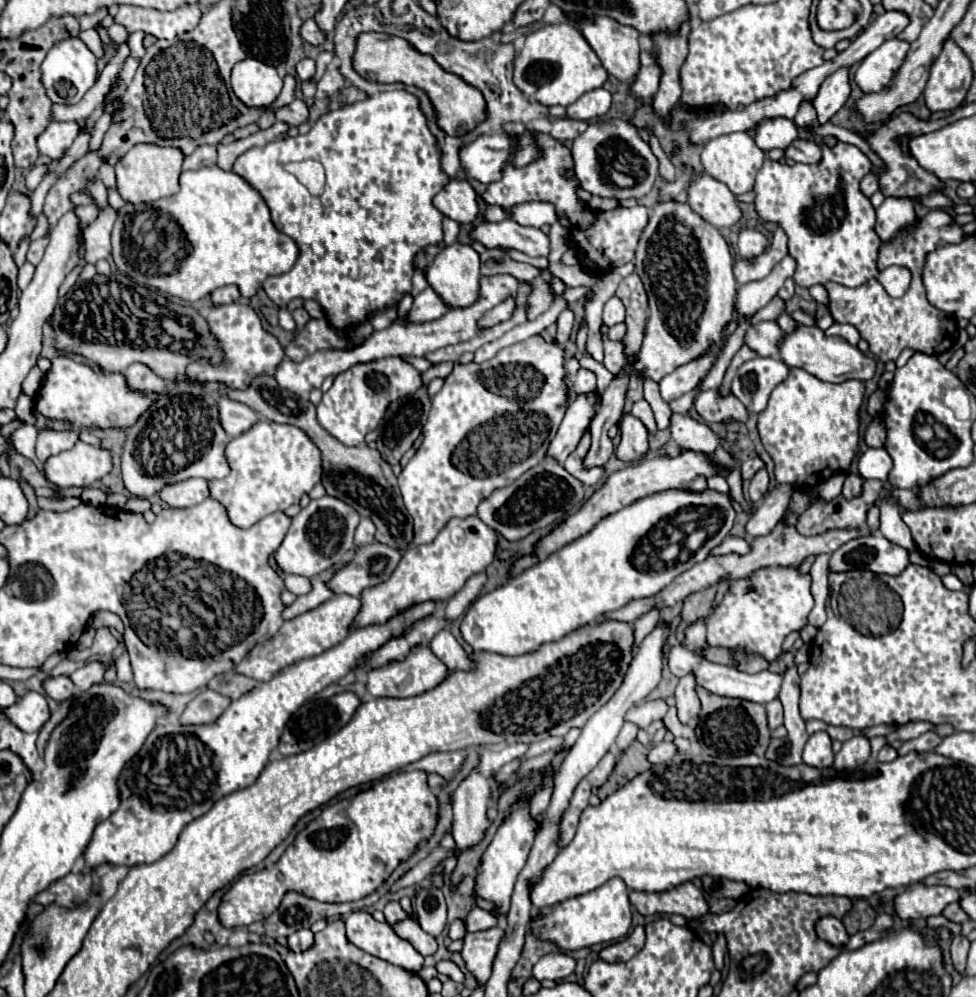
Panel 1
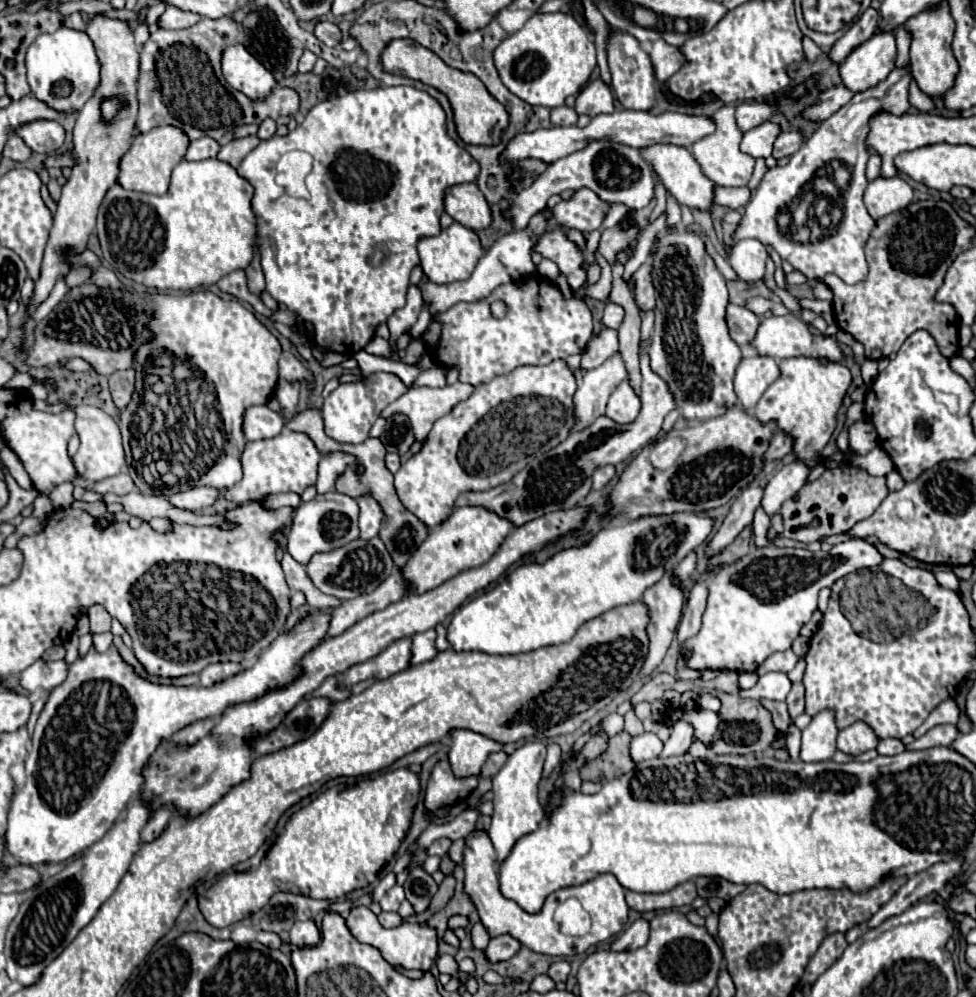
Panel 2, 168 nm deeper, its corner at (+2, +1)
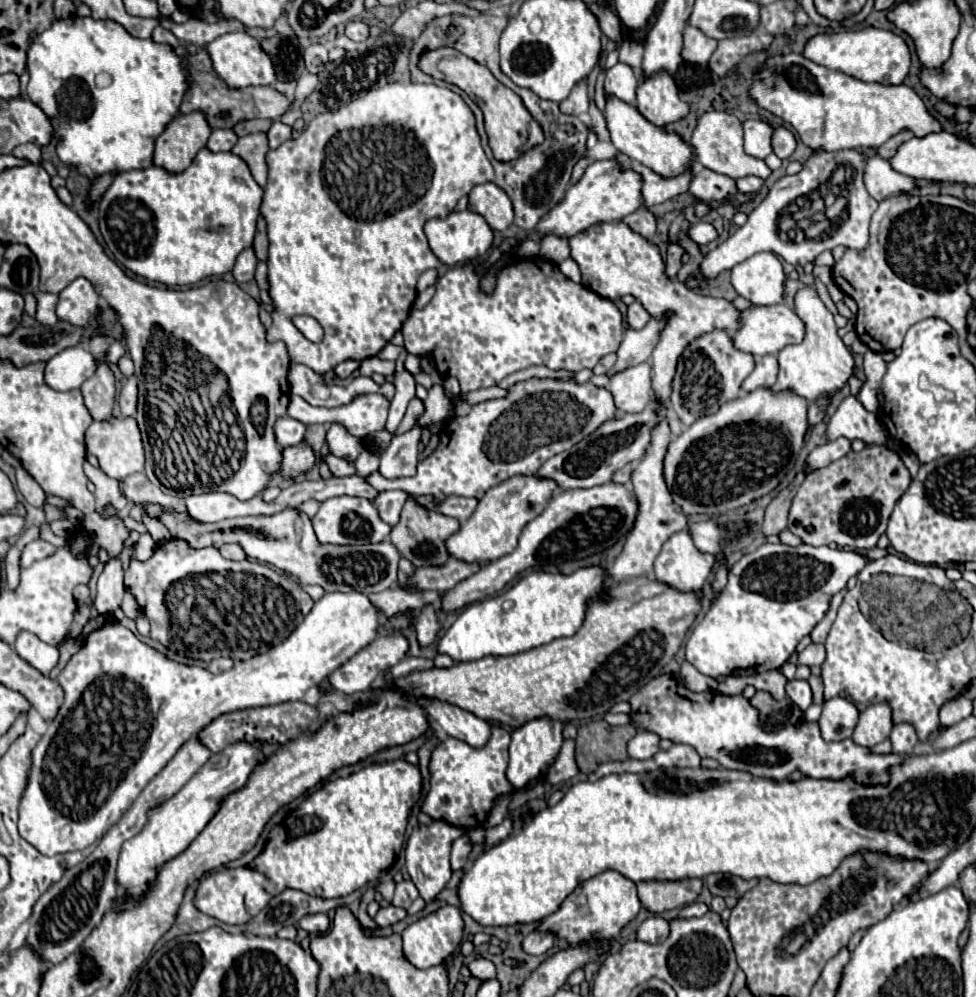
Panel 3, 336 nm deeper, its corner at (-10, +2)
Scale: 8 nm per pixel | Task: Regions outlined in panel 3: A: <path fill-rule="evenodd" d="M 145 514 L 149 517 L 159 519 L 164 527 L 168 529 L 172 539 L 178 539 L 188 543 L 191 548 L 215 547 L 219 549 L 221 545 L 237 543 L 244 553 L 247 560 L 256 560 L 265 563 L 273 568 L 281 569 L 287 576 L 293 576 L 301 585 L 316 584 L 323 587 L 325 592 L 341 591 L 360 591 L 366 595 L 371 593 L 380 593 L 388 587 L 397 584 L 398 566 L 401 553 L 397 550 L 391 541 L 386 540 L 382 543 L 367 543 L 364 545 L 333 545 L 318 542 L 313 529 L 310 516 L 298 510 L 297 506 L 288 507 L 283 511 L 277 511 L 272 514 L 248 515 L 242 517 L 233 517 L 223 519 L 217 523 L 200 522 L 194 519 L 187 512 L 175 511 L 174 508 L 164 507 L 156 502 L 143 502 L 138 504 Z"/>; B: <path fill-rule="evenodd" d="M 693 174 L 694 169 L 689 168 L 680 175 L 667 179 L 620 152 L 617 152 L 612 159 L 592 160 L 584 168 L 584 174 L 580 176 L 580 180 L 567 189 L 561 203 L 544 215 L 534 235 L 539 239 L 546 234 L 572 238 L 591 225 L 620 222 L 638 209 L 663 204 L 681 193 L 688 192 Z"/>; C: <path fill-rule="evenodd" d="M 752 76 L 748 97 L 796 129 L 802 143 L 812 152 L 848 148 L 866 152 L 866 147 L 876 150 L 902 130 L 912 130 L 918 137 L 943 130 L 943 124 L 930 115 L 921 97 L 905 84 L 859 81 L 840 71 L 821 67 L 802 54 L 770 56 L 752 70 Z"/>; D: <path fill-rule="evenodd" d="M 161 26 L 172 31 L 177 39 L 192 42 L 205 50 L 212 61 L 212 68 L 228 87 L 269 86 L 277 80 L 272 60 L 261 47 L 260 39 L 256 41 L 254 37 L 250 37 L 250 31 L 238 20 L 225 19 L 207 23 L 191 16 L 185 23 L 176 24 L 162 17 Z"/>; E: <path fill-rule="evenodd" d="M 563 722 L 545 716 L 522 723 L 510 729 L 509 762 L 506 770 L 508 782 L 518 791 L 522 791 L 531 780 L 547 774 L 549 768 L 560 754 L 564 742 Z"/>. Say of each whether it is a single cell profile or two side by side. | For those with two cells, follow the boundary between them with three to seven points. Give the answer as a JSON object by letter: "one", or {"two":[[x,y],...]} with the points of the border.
{"A":"one","B":{"two":[[615,157],[624,168],[633,169],[640,176],[642,182],[640,192],[644,206]]},"C":"one","D":{"two":[[246,30],[231,30],[219,34],[202,48]]},"E":"one"}

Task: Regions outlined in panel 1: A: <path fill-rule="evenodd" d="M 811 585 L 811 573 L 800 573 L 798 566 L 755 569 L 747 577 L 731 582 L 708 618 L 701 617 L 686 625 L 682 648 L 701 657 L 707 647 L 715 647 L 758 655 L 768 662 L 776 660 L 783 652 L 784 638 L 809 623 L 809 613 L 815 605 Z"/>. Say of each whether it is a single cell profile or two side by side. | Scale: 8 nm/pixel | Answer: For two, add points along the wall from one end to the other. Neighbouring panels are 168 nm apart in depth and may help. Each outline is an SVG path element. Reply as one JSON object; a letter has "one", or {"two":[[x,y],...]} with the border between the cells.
{"A":{"two":[[707,618],[706,643],[709,646]]}}

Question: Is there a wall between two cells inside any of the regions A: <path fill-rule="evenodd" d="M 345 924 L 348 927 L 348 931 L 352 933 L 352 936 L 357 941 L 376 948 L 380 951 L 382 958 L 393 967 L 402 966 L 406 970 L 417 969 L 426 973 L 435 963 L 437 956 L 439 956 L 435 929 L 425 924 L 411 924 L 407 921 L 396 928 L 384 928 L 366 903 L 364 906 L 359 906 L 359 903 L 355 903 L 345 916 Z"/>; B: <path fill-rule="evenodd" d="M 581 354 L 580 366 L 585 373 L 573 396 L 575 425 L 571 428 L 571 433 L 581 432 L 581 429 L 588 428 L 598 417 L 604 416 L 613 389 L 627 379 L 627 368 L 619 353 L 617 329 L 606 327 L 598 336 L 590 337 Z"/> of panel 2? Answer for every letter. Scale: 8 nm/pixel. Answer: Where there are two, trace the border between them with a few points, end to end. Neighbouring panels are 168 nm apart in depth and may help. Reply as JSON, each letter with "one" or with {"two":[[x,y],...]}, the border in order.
{"A":"one","B":{"two":[[618,353],[614,353],[600,365],[585,371]]}}

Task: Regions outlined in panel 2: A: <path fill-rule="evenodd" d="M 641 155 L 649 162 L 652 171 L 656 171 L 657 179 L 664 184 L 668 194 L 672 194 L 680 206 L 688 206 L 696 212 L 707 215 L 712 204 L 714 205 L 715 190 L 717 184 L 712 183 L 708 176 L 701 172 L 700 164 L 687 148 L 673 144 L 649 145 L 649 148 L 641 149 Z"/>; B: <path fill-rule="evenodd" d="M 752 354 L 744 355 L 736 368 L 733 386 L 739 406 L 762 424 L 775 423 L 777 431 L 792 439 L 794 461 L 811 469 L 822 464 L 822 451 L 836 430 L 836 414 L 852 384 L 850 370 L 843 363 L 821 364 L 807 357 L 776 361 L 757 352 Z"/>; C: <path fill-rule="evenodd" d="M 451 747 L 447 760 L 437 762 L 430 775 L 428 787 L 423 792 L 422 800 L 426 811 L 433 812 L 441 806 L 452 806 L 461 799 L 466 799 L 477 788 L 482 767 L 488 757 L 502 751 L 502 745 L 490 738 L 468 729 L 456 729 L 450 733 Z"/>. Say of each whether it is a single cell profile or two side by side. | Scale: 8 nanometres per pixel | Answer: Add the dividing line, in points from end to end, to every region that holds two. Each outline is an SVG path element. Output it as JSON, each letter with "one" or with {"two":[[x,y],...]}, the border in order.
{"A":"one","B":{"two":[[779,361],[779,375],[761,394],[751,408],[751,412]]},"C":{"two":[[448,758],[451,772],[455,776],[461,778],[476,775],[478,777]]}}

